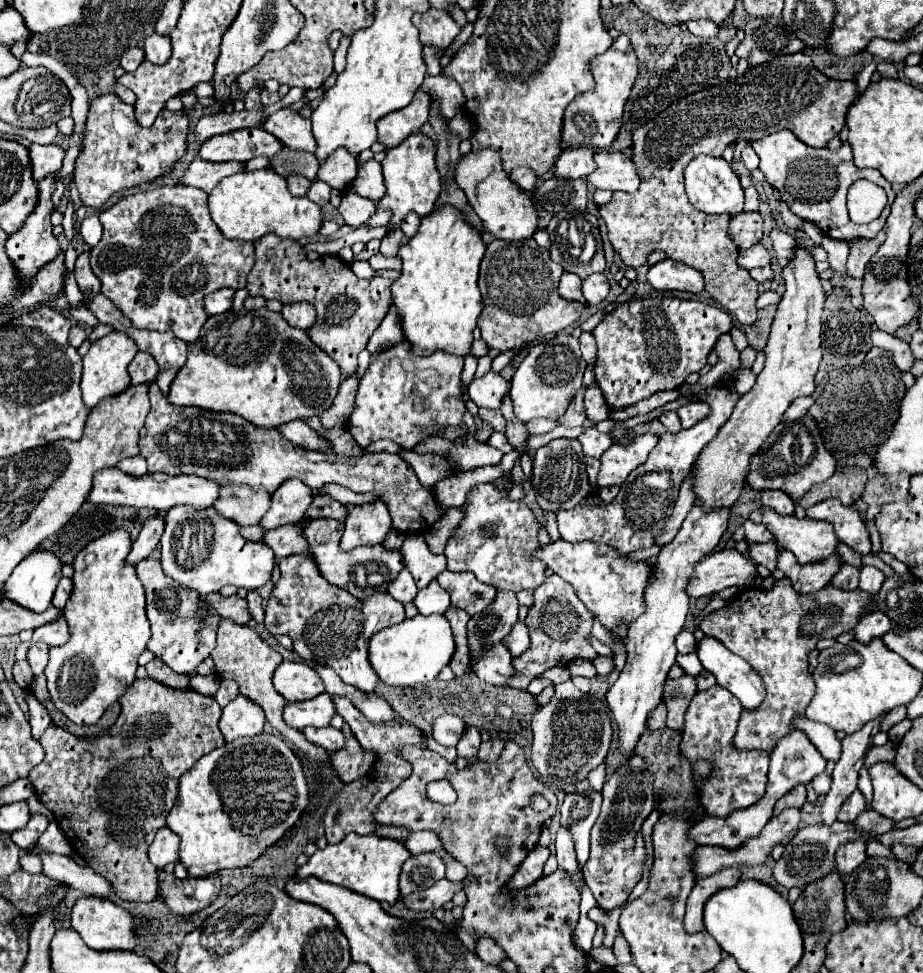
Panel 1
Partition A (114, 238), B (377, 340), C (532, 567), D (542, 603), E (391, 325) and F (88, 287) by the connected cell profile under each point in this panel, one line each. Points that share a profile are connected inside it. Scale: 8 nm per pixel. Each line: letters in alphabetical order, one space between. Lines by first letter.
A
B E
C
D
F

